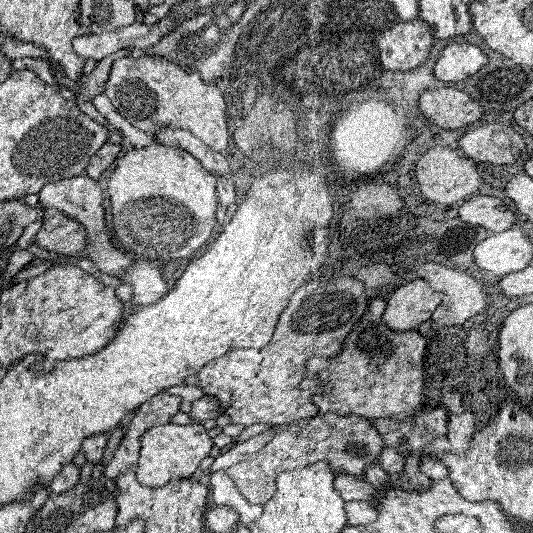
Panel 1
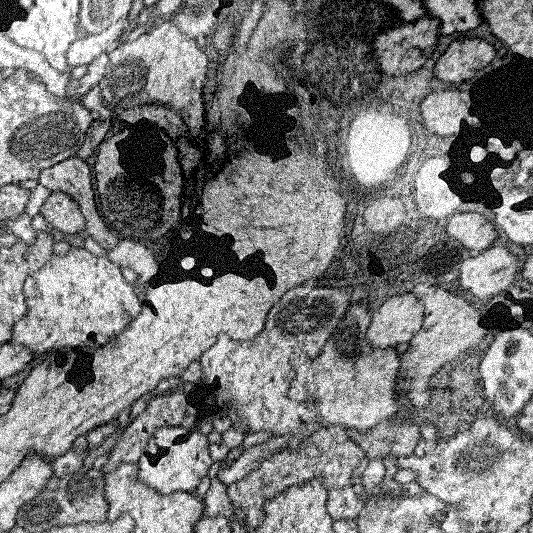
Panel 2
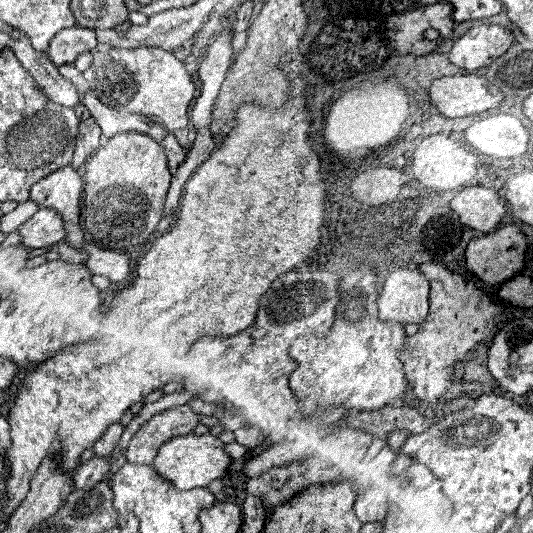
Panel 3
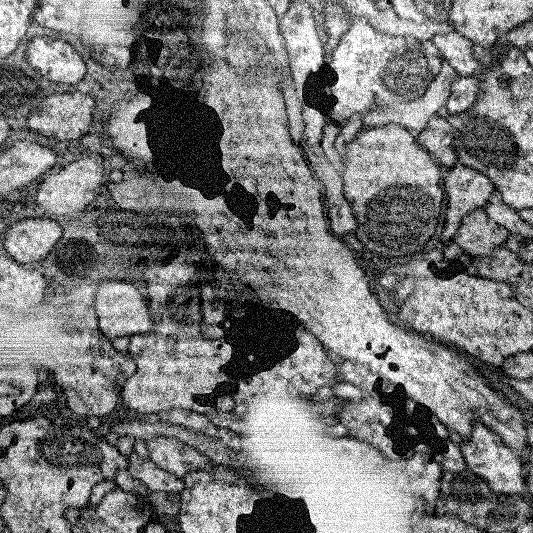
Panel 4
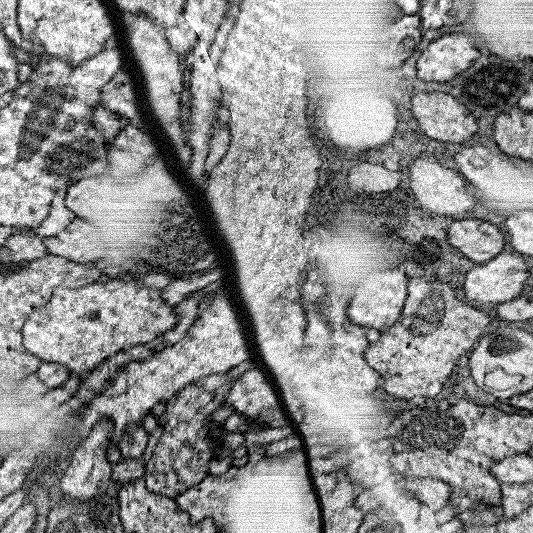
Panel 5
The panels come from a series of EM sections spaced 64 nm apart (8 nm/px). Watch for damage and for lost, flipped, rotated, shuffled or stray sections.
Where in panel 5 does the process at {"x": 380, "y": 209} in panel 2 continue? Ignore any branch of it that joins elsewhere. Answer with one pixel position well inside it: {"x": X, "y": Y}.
{"x": 367, "y": 177}

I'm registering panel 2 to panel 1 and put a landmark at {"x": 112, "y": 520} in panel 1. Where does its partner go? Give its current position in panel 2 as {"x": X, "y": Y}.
{"x": 108, "y": 518}

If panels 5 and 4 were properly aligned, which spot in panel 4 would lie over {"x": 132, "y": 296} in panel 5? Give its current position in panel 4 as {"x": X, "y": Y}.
{"x": 437, "y": 285}

